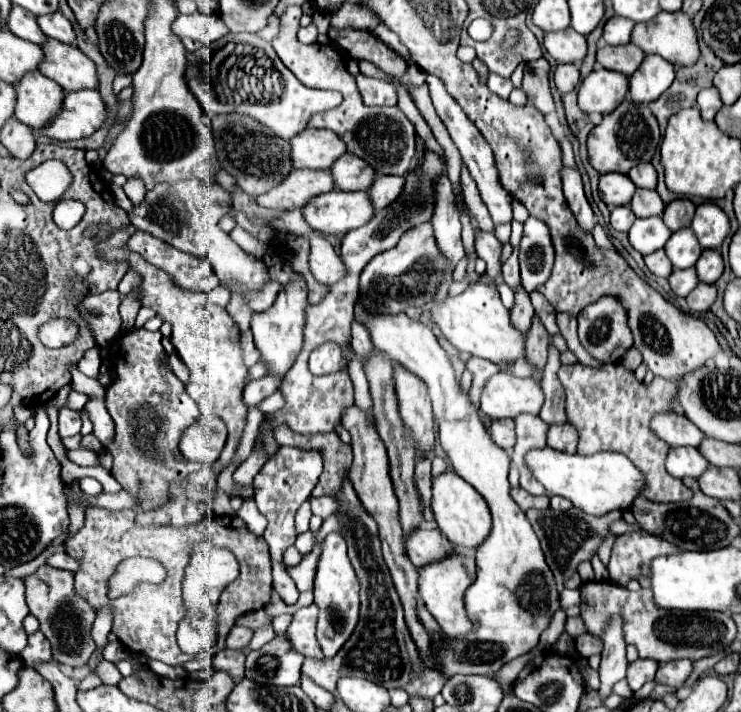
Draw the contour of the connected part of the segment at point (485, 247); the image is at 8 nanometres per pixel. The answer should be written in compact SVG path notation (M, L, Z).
M478 231L476 235L476 253L480 259L488 263L488 275L496 279L496 283L502 281L502 267L500 267L500 253L502 245L496 239L494 231Z

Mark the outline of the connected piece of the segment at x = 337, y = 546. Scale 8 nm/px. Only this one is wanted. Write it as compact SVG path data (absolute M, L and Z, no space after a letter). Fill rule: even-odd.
M334 531L324 539L324 551L322 551L316 579L314 579L314 603L320 609L316 639L318 639L326 657L336 655L340 651L340 647L350 639L352 631L356 629L358 613L360 613L358 591L360 591L358 579L356 579L356 573L350 565L348 555L346 555L344 537L338 531Z

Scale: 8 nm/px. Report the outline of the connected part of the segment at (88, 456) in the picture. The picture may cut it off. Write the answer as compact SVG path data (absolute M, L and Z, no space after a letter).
M74 449L74 451L68 451L68 459L74 461L76 465L100 465L98 461L98 455L94 451L88 451L88 449Z

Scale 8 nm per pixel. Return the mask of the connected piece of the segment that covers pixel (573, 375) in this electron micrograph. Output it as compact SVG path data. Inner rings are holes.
M608 363L602 367L586 367L586 365L562 365L558 371L558 379L564 385L566 391L566 415L570 425L576 427L578 431L579 441L577 445L577 453L580 455L592 455L598 451L620 451L624 453L644 475L646 475L646 489L644 489L644 497L648 497L650 501L684 501L692 497L692 491L686 487L680 479L668 475L666 467L664 467L664 459L670 451L670 445L664 443L658 435L654 435L654 431L650 431L650 419L656 413L670 413L672 411L672 401L676 399L676 383L662 379L662 377L654 377L650 385L638 381L634 377L634 373L626 367L622 367L620 363Z

